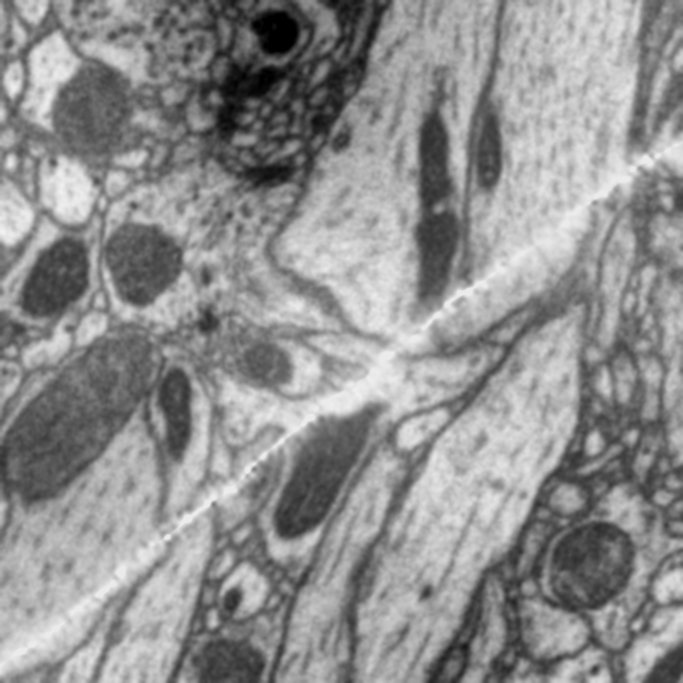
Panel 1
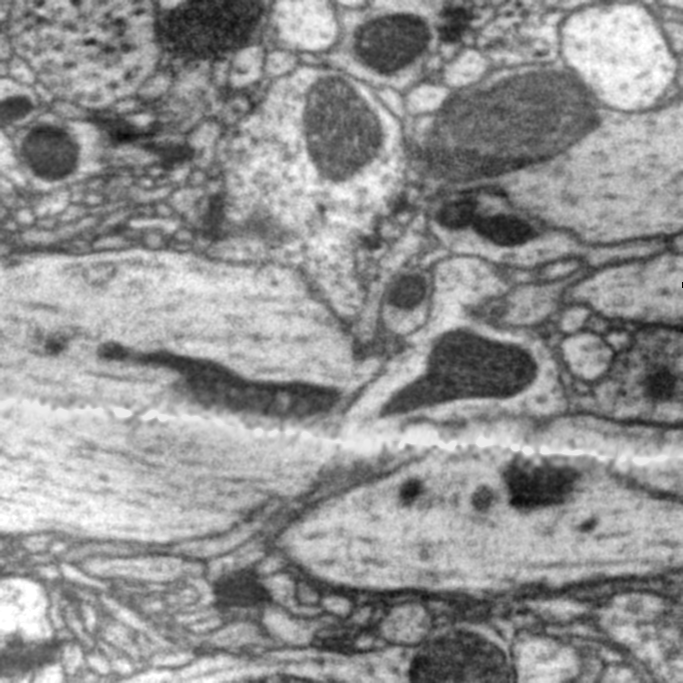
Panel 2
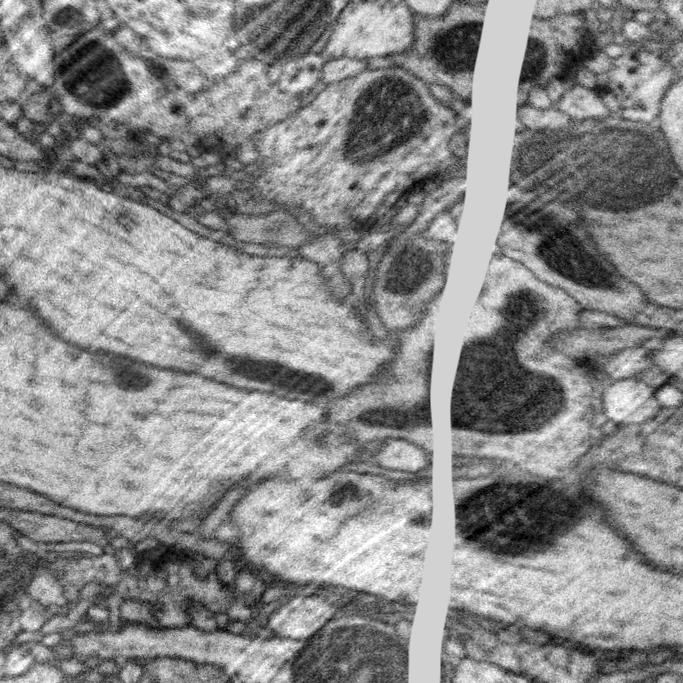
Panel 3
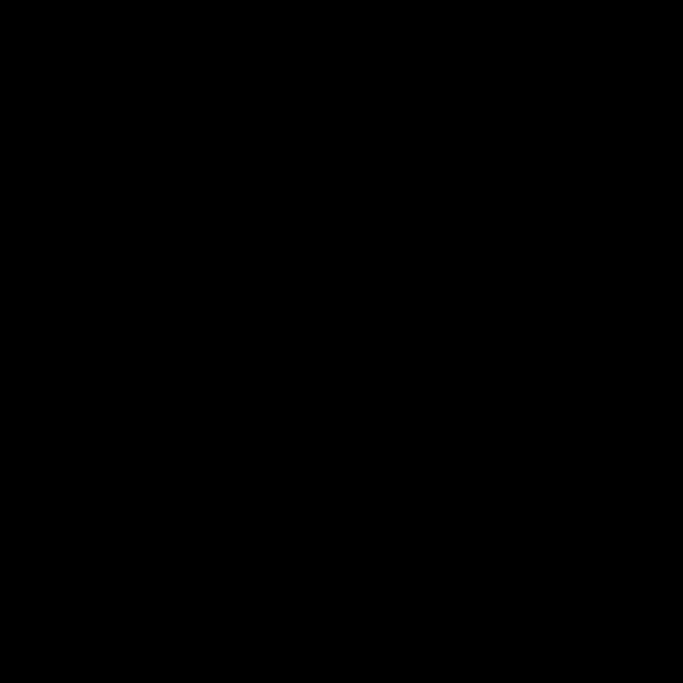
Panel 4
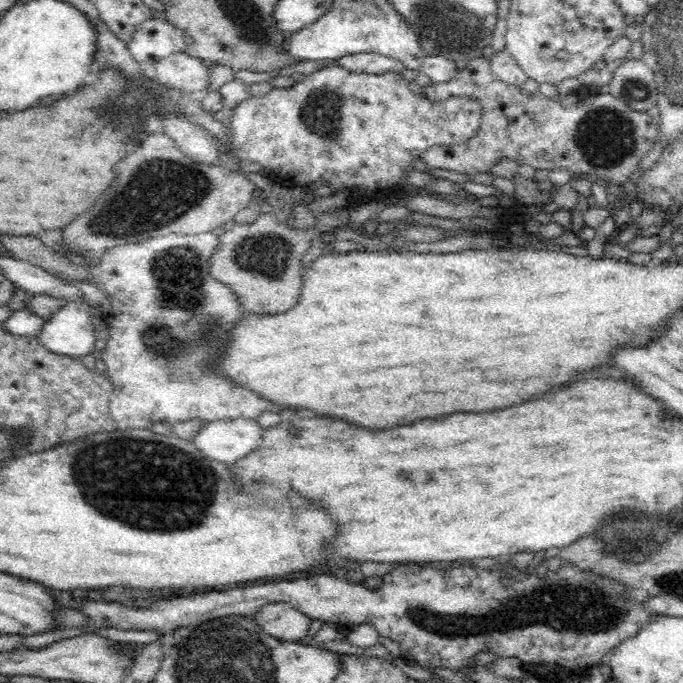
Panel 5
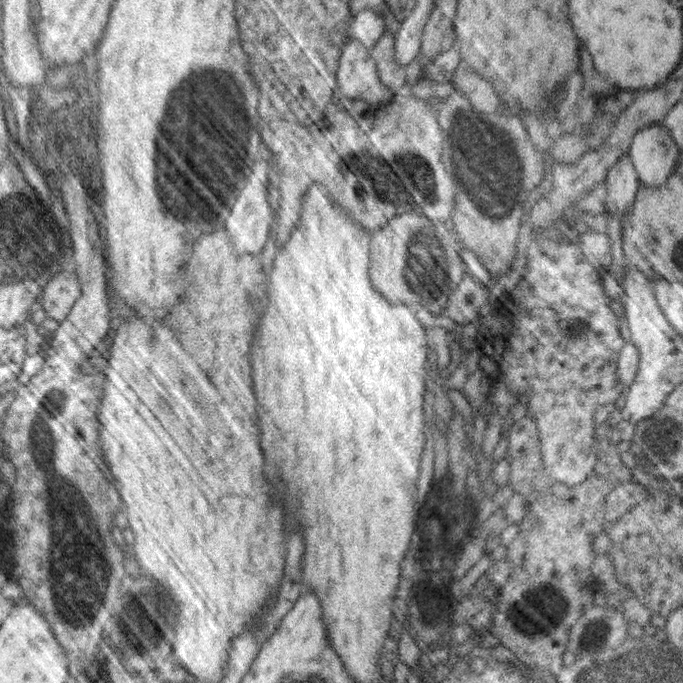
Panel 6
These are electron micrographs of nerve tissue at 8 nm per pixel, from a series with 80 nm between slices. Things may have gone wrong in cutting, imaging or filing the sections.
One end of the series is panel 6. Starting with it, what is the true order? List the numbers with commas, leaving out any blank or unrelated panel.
6, 5, 3, 2, 1

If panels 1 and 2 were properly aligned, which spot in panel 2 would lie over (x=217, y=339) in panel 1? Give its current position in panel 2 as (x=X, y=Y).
(x=394, y=253)

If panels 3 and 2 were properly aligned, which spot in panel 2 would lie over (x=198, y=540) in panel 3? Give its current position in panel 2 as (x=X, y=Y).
(x=271, y=565)

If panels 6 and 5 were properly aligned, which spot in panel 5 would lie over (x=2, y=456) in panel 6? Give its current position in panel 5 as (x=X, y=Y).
(x=479, y=665)

